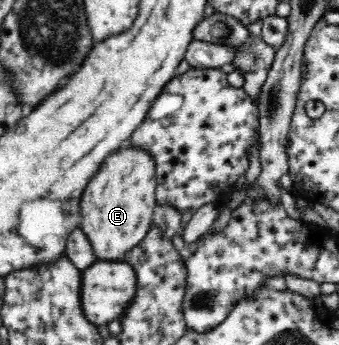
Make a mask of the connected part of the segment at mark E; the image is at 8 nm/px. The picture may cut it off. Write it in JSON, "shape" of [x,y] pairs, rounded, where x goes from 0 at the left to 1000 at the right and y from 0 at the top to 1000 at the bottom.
{"shape":[[[378,417],[319,452],[280,516],[260,528],[236,580],[236,655],[292,754],[357,757],[401,719],[451,655],[463,516],[445,452]]]}

